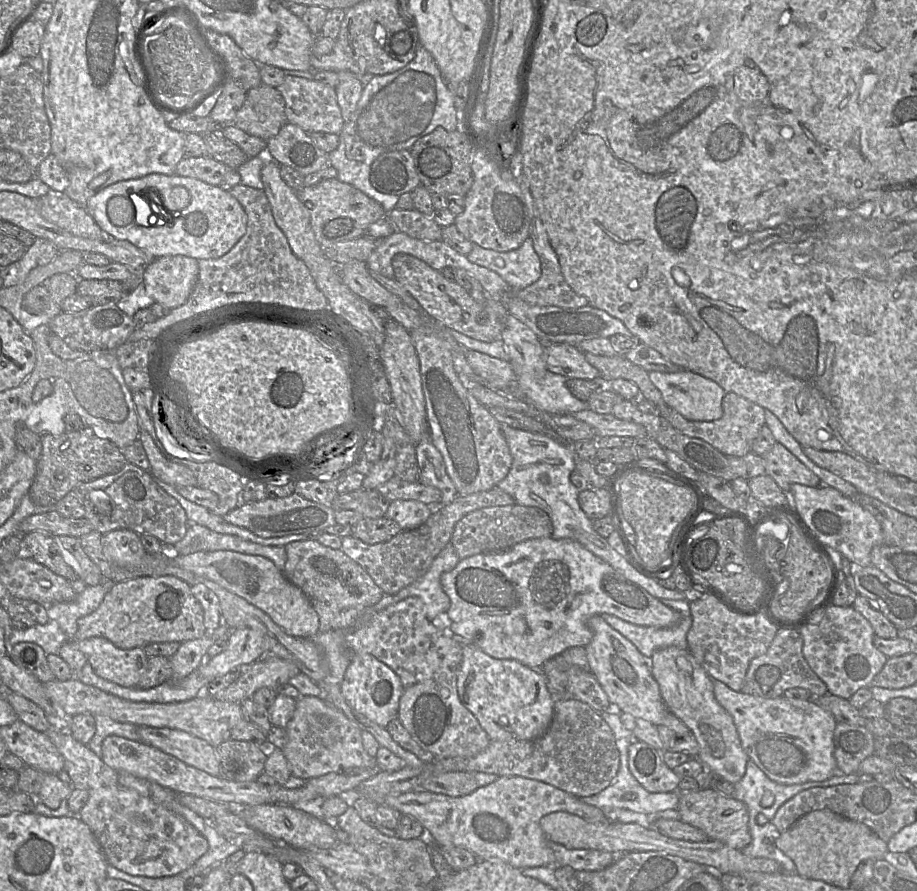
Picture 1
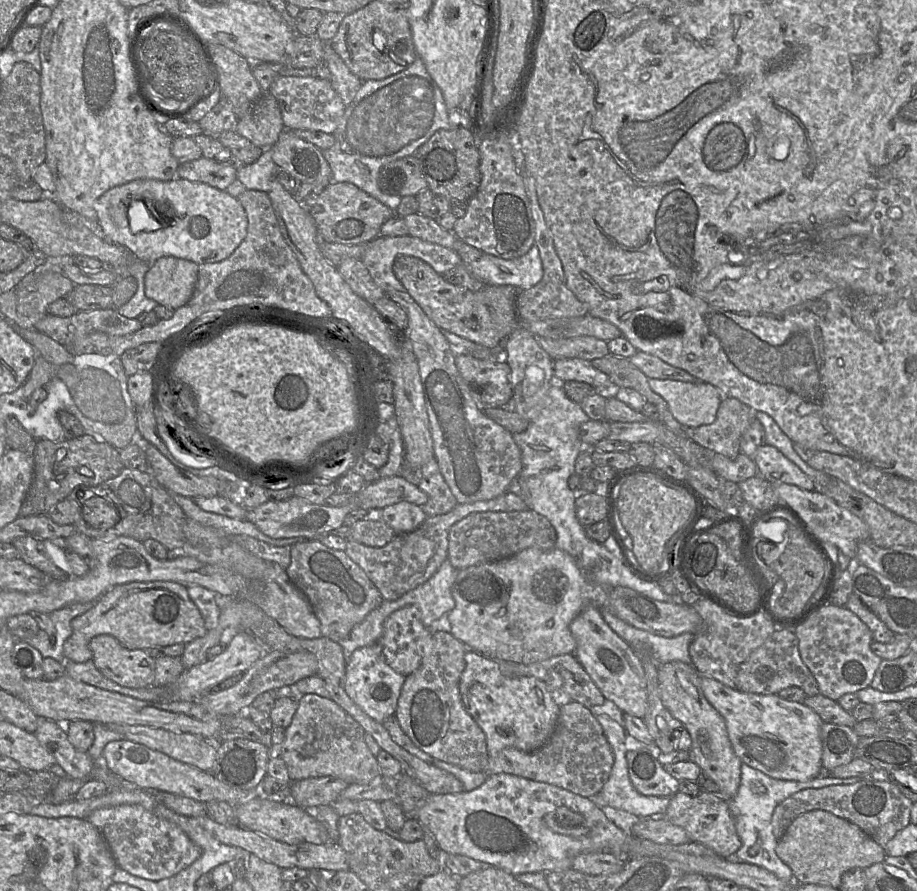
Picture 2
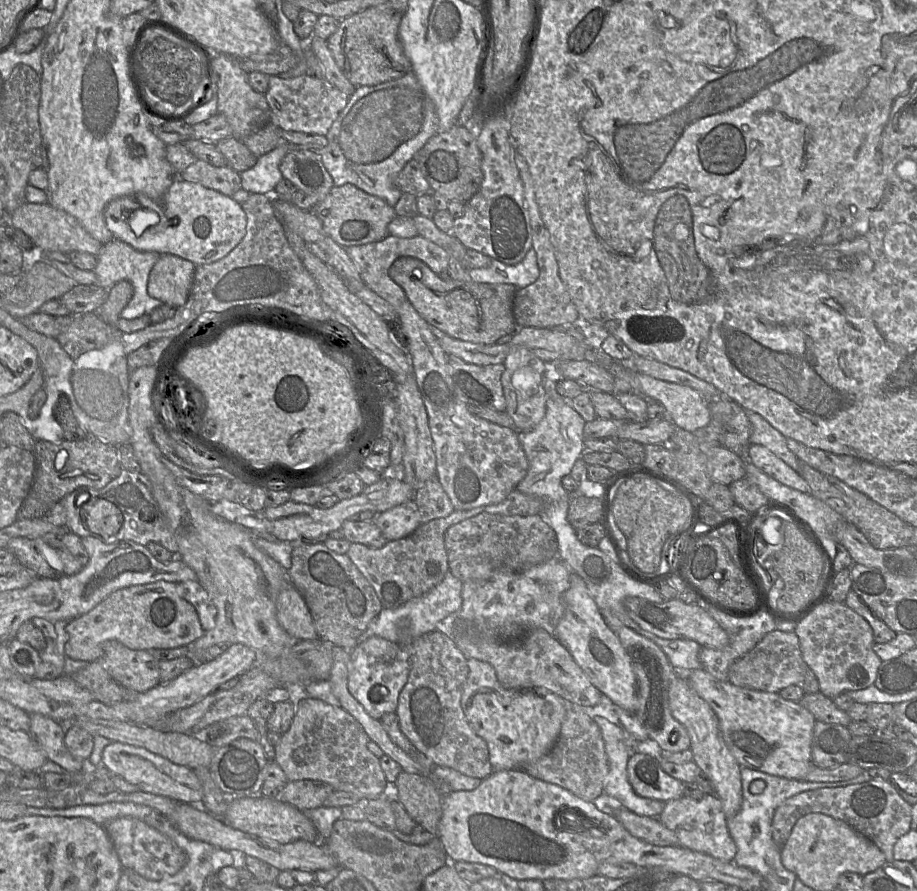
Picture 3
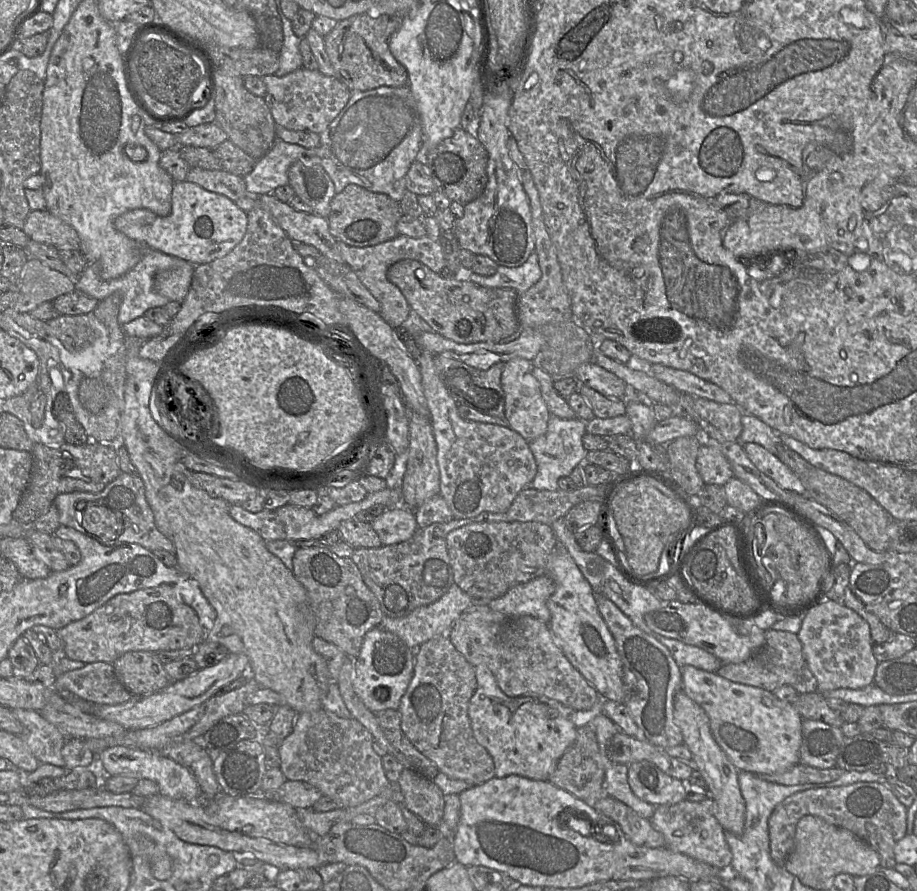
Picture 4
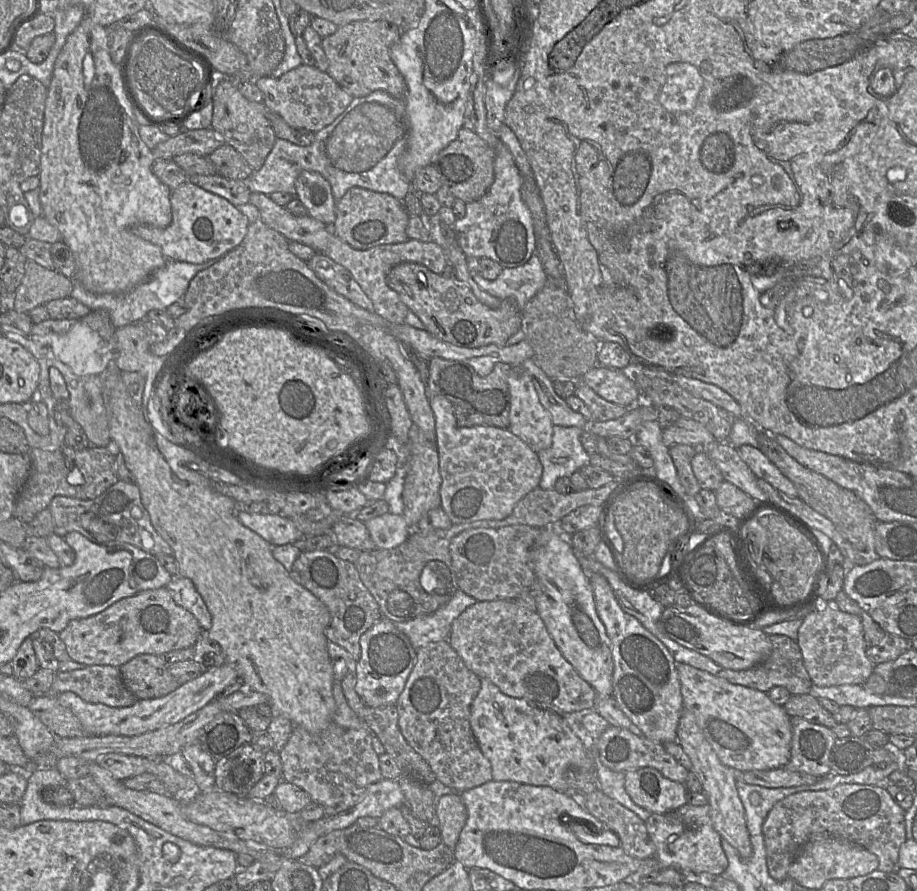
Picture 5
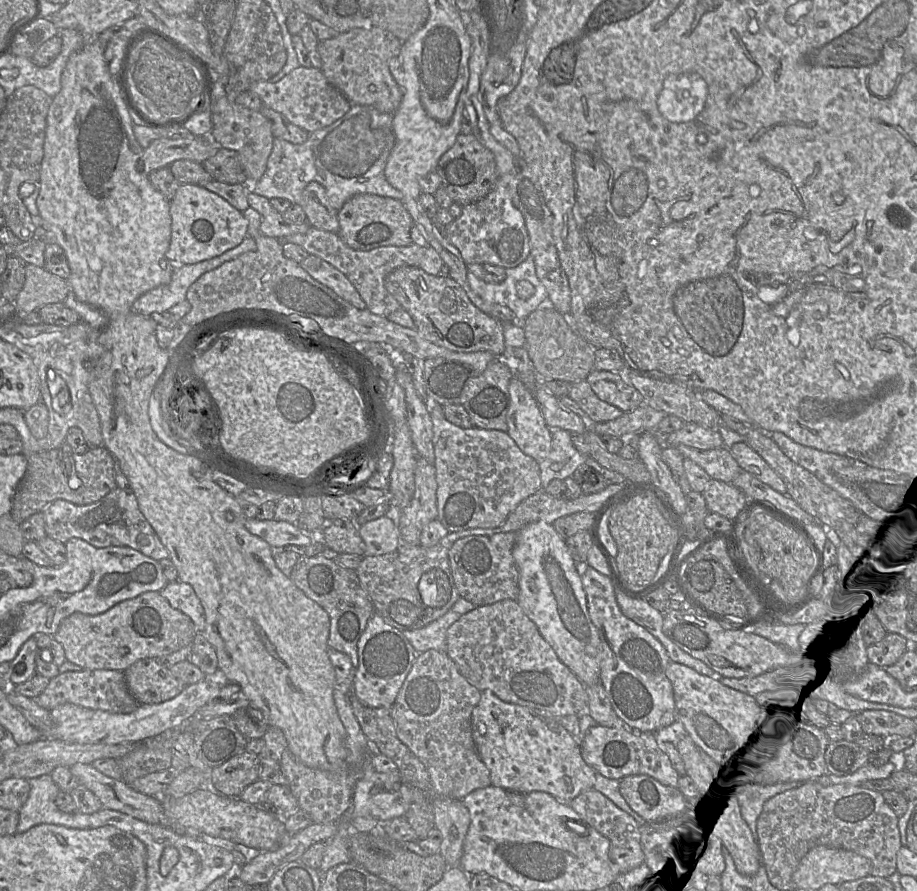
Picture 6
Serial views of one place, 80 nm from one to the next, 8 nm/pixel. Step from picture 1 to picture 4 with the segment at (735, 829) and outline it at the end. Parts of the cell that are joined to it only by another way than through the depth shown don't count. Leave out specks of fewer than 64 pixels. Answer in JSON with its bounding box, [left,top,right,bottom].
[651,795,732,871]

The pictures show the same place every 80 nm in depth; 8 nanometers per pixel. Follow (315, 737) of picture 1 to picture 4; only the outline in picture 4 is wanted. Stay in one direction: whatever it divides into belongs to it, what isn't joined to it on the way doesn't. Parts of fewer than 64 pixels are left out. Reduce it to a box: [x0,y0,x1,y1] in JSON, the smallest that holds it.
[280,708,392,809]

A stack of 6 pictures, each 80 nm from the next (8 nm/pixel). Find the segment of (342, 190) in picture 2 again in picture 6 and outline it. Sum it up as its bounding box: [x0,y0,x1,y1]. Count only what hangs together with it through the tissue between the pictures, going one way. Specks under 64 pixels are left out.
[337,194,413,251]

